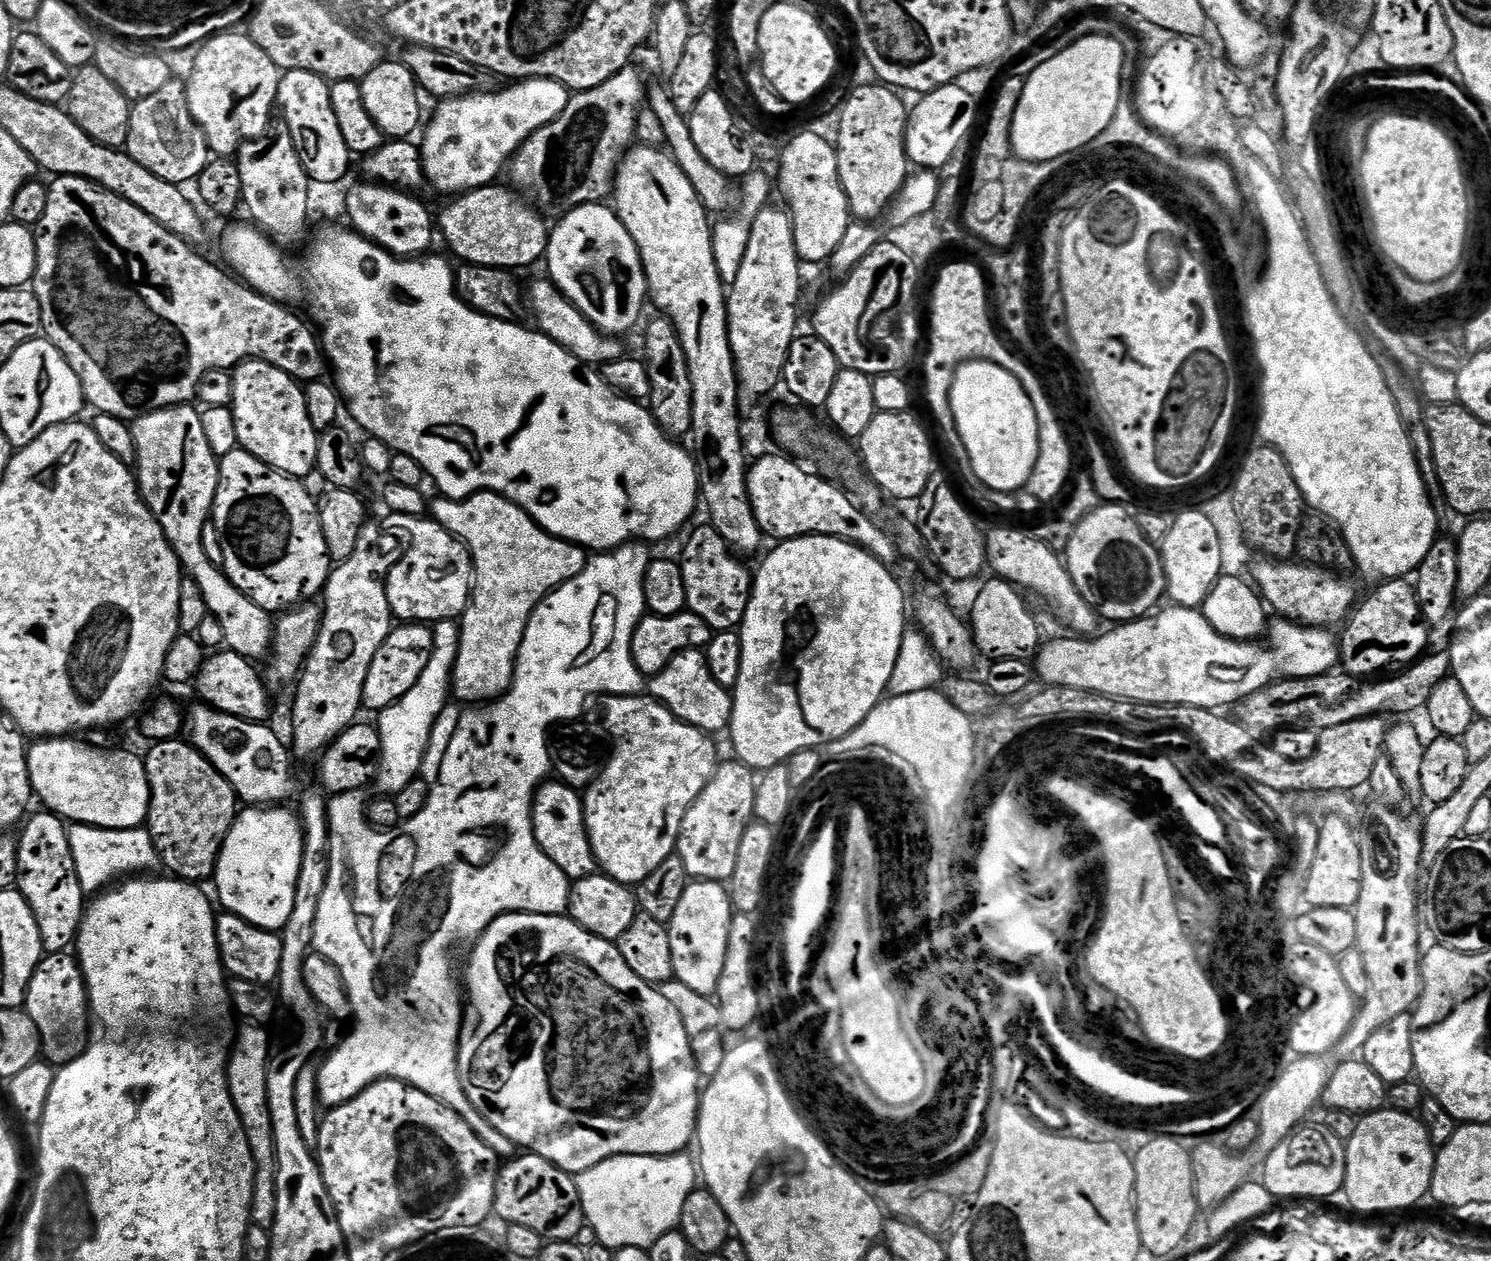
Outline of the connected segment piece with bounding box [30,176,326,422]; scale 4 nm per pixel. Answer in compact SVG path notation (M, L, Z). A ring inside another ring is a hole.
M56 176L48 184L48 197L46 198L46 214L34 226L36 237L36 273L32 276L30 285L38 298L40 307L40 326L43 335L56 349L63 354L66 362L78 374L78 382L84 391L84 399L92 404L101 416L113 416L119 420L129 422L157 412L163 408L179 408L188 406L196 400L198 382L202 382L202 374L212 368L235 369L236 365L243 364L245 360L261 360L270 366L278 366L290 378L297 382L311 382L325 379L326 357L320 342L320 337L314 331L313 325L308 324L300 316L295 316L291 307L285 306L278 300L269 296L258 294L247 284L241 282L235 275L229 274L223 267L211 264L204 256L199 256L197 249L182 238L178 238L170 230L166 230L150 214L138 210L126 198L118 198L118 194L110 194L105 188L99 188L84 177Z

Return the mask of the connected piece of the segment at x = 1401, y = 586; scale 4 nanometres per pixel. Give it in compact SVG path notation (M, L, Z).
M1407 579L1385 580L1363 600L1349 615L1344 637L1338 640L1343 671L1357 678L1380 678L1425 655L1430 628L1420 612L1415 587Z

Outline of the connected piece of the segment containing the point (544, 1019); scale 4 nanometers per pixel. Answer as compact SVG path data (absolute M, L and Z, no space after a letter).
M507 912L505 916L500 916L494 922L490 922L490 926L481 934L479 940L471 945L471 948L472 953L468 956L468 969L465 970L464 976L462 972L462 980L466 985L466 996L470 1001L471 1015L472 1012L476 1015L476 1025L473 1026L472 1032L470 1028L460 1037L460 1077L466 1090L466 1098L470 1098L474 1110L478 1110L478 1114L482 1114L482 1118L486 1118L486 1122L490 1122L490 1126L494 1126L494 1130L506 1134L506 1138L510 1138L510 1142L514 1142L517 1149L527 1150L533 1156L546 1158L554 1166L562 1169L563 1172L573 1174L590 1170L594 1166L598 1166L598 1162L606 1162L615 1156L675 1156L683 1153L687 1149L684 1147L688 1143L690 1145L693 1143L696 1134L696 1120L700 1116L702 1077L694 1066L692 1037L689 1036L686 1026L682 1026L682 1018L678 1018L678 1010L674 1010L674 1006L670 1006L670 1002L666 1002L666 998L662 998L659 987L647 984L645 980L638 978L638 974L634 974L634 970L630 970L630 966L626 966L626 958L622 958L619 947L613 941L603 940L586 930L582 930L582 926L575 924L567 915L547 916L546 914Z

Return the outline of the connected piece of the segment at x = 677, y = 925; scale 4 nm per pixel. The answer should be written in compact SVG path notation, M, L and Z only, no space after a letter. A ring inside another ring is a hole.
M697 880L689 883L678 911L668 923L670 934L670 958L674 958L675 979L686 982L690 990L712 996L722 978L722 966L726 966L726 946L730 938L730 926L734 909L723 883L714 880Z

